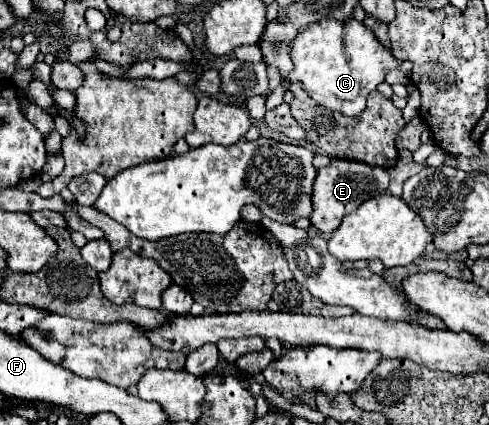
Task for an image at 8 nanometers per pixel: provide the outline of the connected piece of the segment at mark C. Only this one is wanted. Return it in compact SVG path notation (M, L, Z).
M326 18L318 24L302 28L292 42L292 60L294 72L288 76L288 82L300 80L302 88L318 104L344 116L362 114L366 108L366 96L386 80L390 70L400 66L400 60L394 58L374 32L356 18L344 22Z

